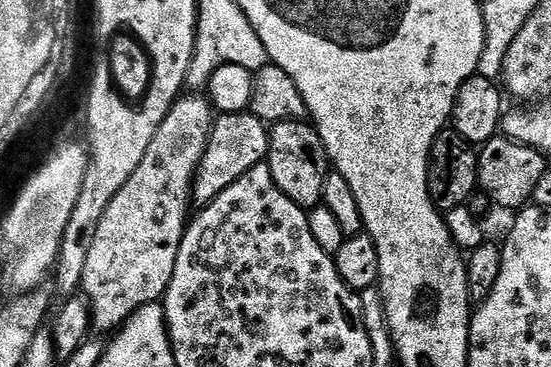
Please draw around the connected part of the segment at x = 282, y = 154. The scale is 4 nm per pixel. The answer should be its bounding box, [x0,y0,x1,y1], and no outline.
[266,120,330,211]

